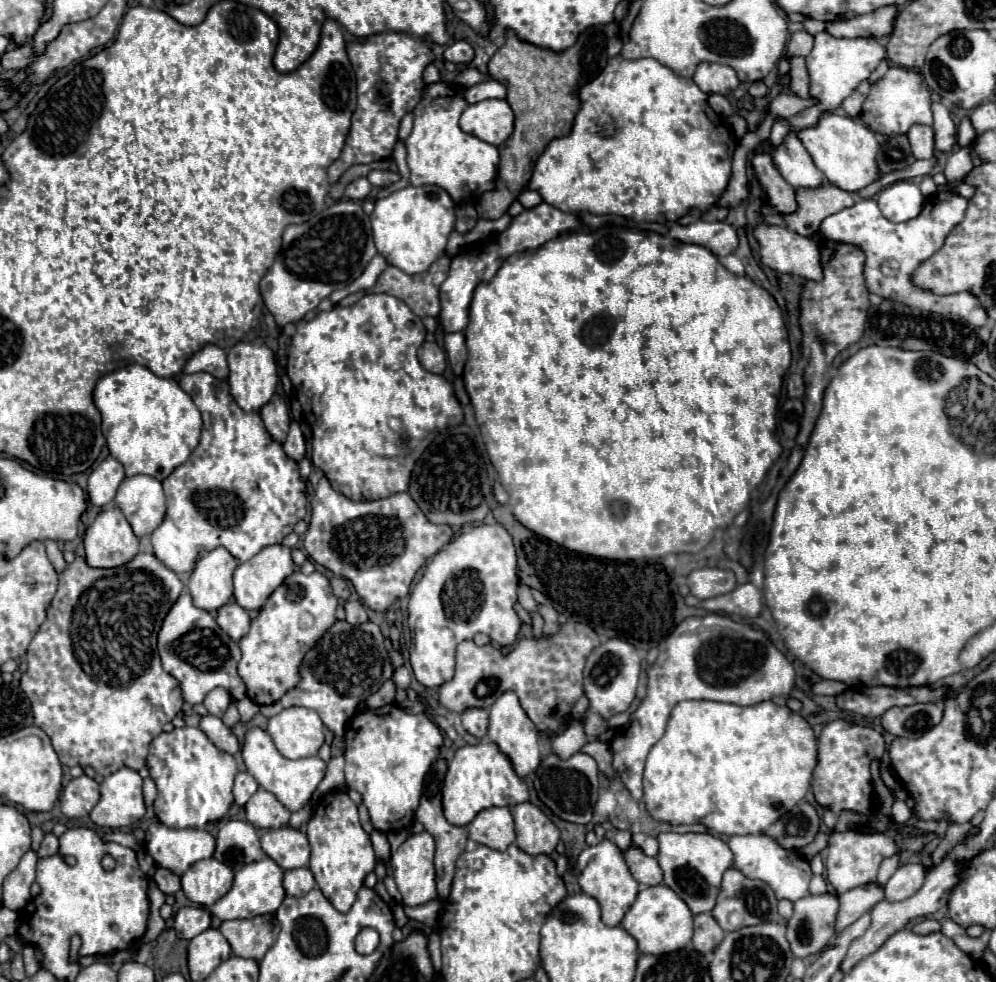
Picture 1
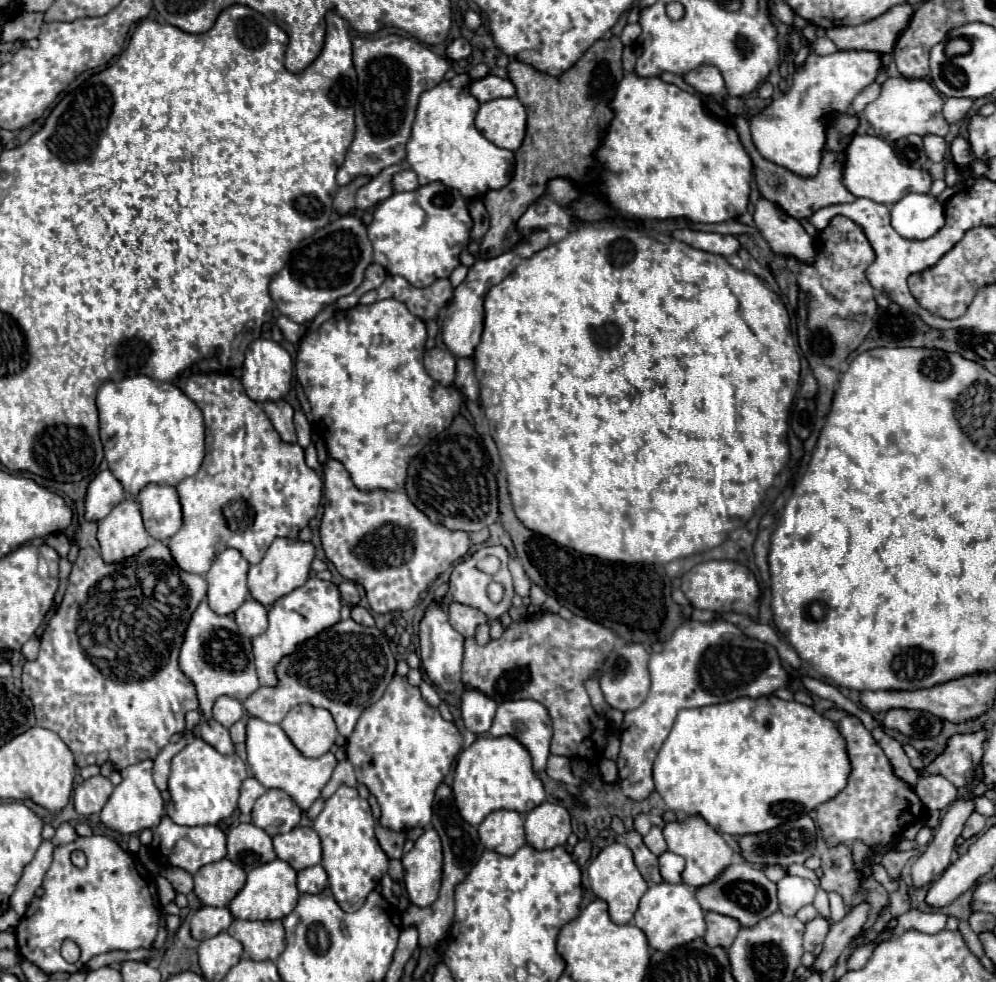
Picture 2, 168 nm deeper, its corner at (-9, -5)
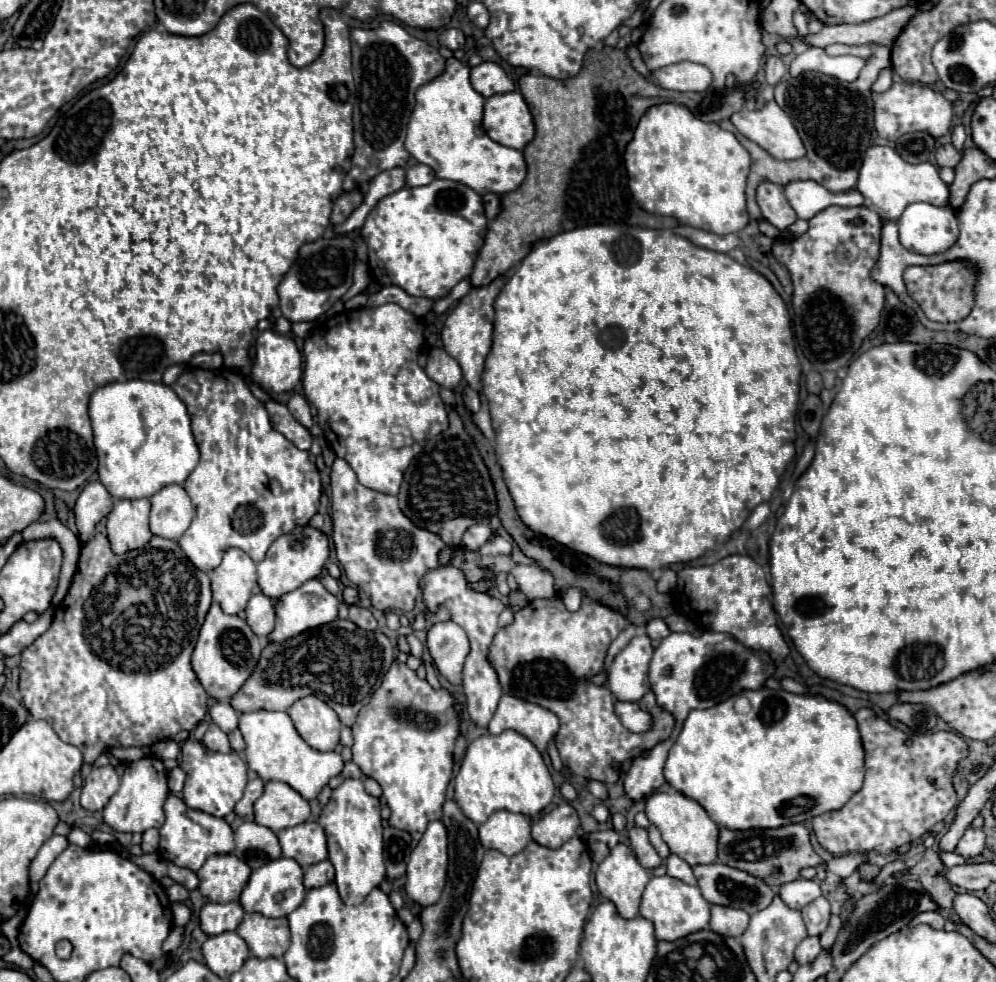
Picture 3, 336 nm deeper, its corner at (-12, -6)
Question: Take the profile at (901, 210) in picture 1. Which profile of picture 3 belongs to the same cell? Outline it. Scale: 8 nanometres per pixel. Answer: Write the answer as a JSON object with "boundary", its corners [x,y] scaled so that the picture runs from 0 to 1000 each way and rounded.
{"boundary":[[[930,206],[914,208],[902,224],[902,232],[906,251],[920,259],[950,257],[962,240],[960,216]]]}

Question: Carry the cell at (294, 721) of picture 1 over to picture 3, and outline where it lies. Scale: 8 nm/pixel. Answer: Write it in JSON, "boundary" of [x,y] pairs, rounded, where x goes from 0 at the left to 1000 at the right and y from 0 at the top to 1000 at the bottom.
{"boundary":[[[305,709],[289,721],[289,729],[293,731],[299,747],[317,764],[329,766],[335,764],[341,756],[343,735],[329,717],[325,717],[317,709]]]}

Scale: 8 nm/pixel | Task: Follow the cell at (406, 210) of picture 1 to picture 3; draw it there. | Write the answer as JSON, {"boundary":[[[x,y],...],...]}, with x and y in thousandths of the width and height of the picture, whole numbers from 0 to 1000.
{"boundary":[[[438,181],[434,187],[412,191],[406,189],[404,193],[384,202],[373,216],[367,220],[367,226],[361,234],[367,251],[369,251],[369,265],[373,273],[373,281],[382,291],[398,289],[406,293],[412,301],[426,301],[426,303],[446,303],[452,295],[466,283],[472,281],[480,255],[486,248],[488,238],[488,218],[484,200],[478,198],[474,191],[454,183]]]}

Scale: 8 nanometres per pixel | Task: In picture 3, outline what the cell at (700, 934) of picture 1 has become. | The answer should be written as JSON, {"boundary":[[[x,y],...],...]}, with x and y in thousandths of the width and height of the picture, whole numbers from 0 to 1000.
{"boundary":[[[717,921],[713,927],[713,945],[725,953],[743,953],[751,943],[753,933],[743,925],[727,925],[723,921]]]}

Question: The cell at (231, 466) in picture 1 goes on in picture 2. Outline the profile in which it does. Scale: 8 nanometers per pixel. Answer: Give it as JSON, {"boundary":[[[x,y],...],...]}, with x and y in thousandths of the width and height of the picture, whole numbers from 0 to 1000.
{"boundary":[[[204,380],[204,382],[182,382],[176,392],[190,404],[196,408],[196,412],[202,416],[202,421],[206,419],[206,467],[204,467],[204,474],[202,478],[194,484],[194,486],[188,486],[184,488],[176,498],[178,498],[178,504],[180,504],[180,510],[182,510],[182,516],[184,516],[184,535],[182,539],[168,551],[168,557],[174,565],[174,571],[184,579],[184,581],[190,581],[190,584],[196,584],[196,586],[206,586],[214,573],[214,569],[234,557],[238,559],[252,575],[260,573],[266,565],[266,561],[270,559],[270,555],[274,553],[276,547],[298,547],[300,541],[304,537],[308,537],[308,533],[318,524],[318,518],[320,518],[320,512],[322,512],[322,504],[324,504],[324,490],[320,488],[320,484],[310,478],[306,474],[306,465],[304,465],[304,457],[300,453],[292,453],[292,451],[286,451],[282,449],[282,445],[278,443],[278,439],[274,439],[274,433],[270,431],[268,423],[264,421],[264,416],[260,414],[260,410],[252,408],[242,392],[242,388],[238,384],[234,384],[232,380]]]}

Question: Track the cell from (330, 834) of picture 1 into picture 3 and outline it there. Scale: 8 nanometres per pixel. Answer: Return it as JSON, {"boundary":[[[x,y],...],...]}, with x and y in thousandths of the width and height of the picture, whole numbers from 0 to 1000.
{"boundary":[[[347,792],[339,802],[333,804],[319,839],[329,851],[329,874],[337,884],[337,902],[341,914],[349,923],[359,923],[371,910],[371,906],[382,902],[382,898],[388,894],[382,815],[365,804],[363,794]]]}

